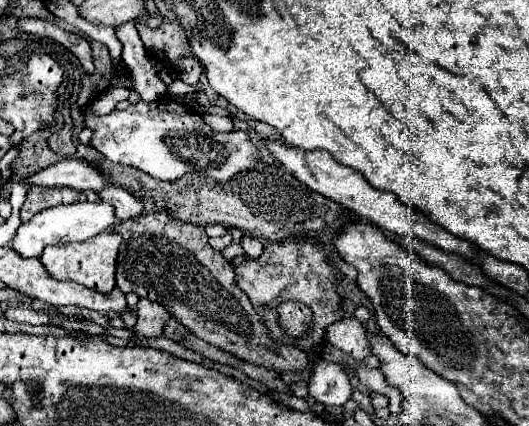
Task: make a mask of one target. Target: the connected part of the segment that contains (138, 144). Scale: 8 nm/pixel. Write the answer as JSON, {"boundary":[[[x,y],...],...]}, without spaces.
{"boundary":[[[161,98],[161,100],[153,100],[153,102],[137,102],[131,104],[125,110],[113,110],[107,116],[99,116],[93,114],[91,106],[85,106],[81,110],[83,120],[85,120],[85,128],[93,130],[93,138],[91,138],[91,146],[101,152],[107,160],[115,162],[115,164],[125,164],[125,166],[133,166],[143,170],[145,174],[157,178],[157,180],[165,180],[165,182],[175,182],[187,174],[203,174],[213,178],[215,182],[219,182],[221,186],[225,186],[233,176],[237,176],[239,172],[247,172],[251,170],[255,164],[261,162],[259,156],[259,148],[249,140],[249,134],[243,130],[231,130],[231,132],[215,132],[209,124],[203,122],[203,118],[195,112],[191,112],[185,104],[181,104],[175,98]]]}

